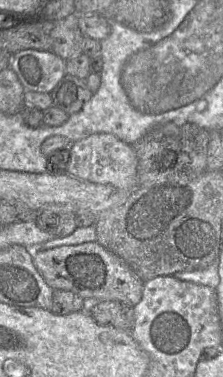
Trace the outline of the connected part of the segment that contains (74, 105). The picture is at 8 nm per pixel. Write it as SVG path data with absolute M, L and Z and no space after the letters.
M66 74L50 93L53 106L60 108L68 115L81 111L92 98L93 93L86 81Z

